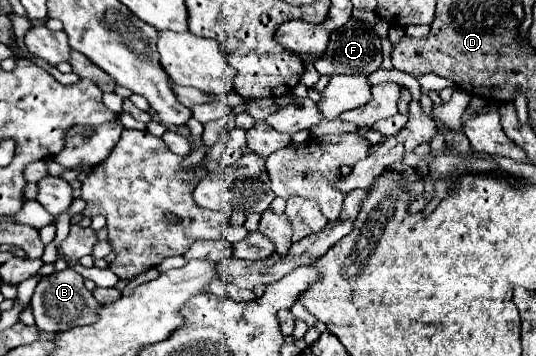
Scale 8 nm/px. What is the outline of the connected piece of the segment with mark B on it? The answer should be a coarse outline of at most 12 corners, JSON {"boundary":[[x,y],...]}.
{"boundary":[[73,268],[37,282],[31,310],[41,332],[97,320],[101,304]]}

